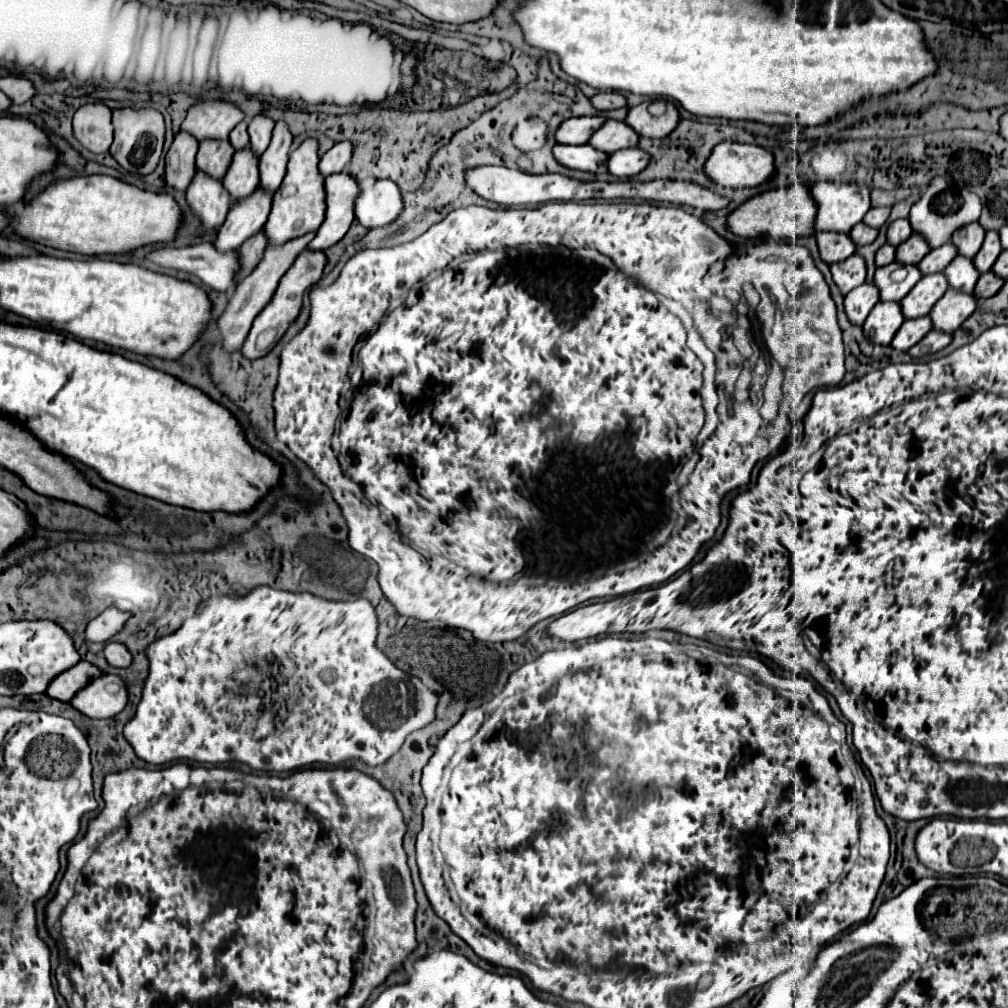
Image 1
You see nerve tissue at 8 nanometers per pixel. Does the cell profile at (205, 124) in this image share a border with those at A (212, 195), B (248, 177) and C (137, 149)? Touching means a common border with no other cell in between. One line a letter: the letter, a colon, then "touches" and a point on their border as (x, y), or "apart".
A: apart
B: apart
C: apart

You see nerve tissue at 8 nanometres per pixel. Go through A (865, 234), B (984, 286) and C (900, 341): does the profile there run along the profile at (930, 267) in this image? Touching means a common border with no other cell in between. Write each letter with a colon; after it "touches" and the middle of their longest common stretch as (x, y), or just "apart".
A: apart
B: apart
C: apart

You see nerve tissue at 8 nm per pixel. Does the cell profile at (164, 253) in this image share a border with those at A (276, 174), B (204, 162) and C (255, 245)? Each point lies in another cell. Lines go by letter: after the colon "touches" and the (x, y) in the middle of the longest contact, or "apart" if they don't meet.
A: apart
B: apart
C: touches (241, 265)

